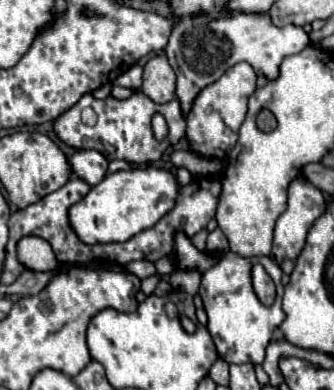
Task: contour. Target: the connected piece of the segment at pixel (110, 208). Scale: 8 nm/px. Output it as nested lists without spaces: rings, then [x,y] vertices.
[[[136,166],[126,172],[112,172],[70,208],[70,224],[78,238],[86,244],[126,242],[138,232],[152,228],[162,216],[166,216],[174,208],[178,192],[178,178],[164,168]]]

